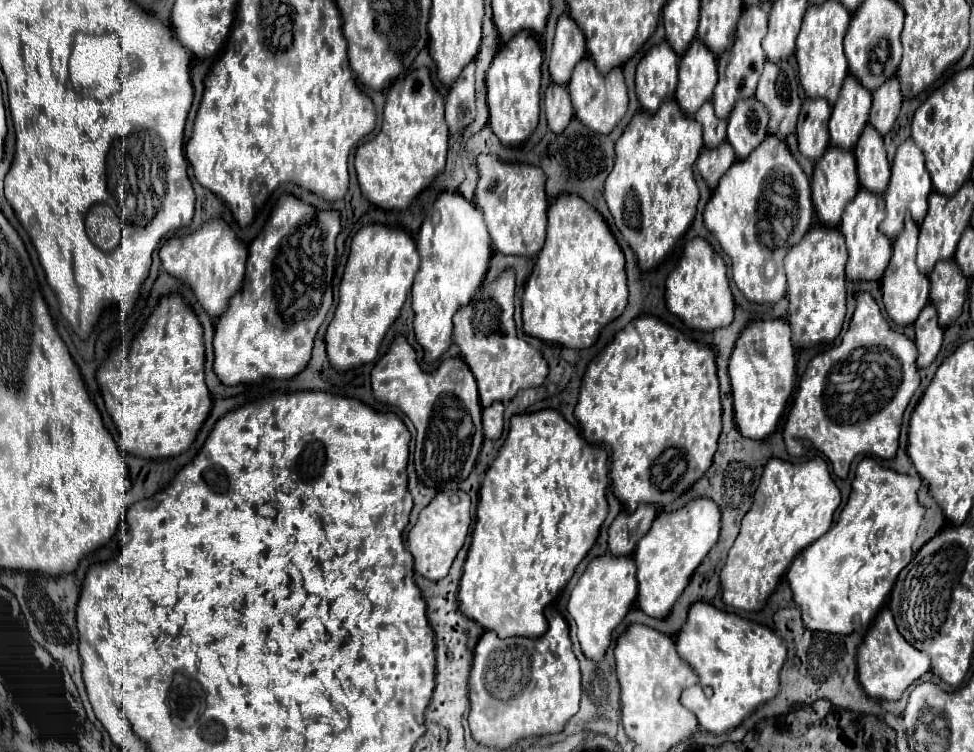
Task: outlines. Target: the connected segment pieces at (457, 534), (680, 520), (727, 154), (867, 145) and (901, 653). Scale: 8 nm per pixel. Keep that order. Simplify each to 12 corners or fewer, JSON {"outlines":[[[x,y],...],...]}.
{"outlines":[[[443,491],[409,531],[415,571],[447,577],[471,527],[469,495]],[[715,501],[657,515],[635,547],[639,597],[667,617],[721,533]],[[723,141],[705,147],[697,169],[711,189],[735,163],[733,147]],[[867,125],[853,149],[859,183],[883,193],[889,161],[883,137]],[[879,611],[857,649],[865,693],[897,701],[929,671],[929,655]]]}

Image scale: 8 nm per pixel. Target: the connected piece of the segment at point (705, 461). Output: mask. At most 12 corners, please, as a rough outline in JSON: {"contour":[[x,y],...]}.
{"contour":[[653,315],[587,365],[575,417],[627,511],[711,465],[711,345]]}

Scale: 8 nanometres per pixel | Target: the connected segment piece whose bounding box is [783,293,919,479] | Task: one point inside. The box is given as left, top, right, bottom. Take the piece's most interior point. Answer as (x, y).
(851, 398)

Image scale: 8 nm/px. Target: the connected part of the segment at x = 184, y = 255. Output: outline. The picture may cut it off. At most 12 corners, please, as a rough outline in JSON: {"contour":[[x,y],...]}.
{"contour":[[221,217],[165,241],[163,269],[219,317],[247,245]]}

